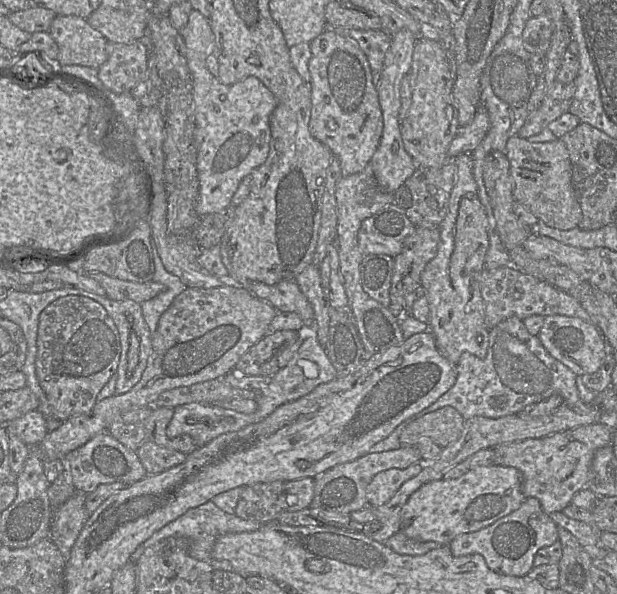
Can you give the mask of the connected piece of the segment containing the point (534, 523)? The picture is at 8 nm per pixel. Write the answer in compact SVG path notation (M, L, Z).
M527 498L518 509L505 517L478 531L460 534L448 545L456 557L480 554L494 572L524 577L533 569L537 551L558 540L558 528L551 517L543 511L537 498Z

